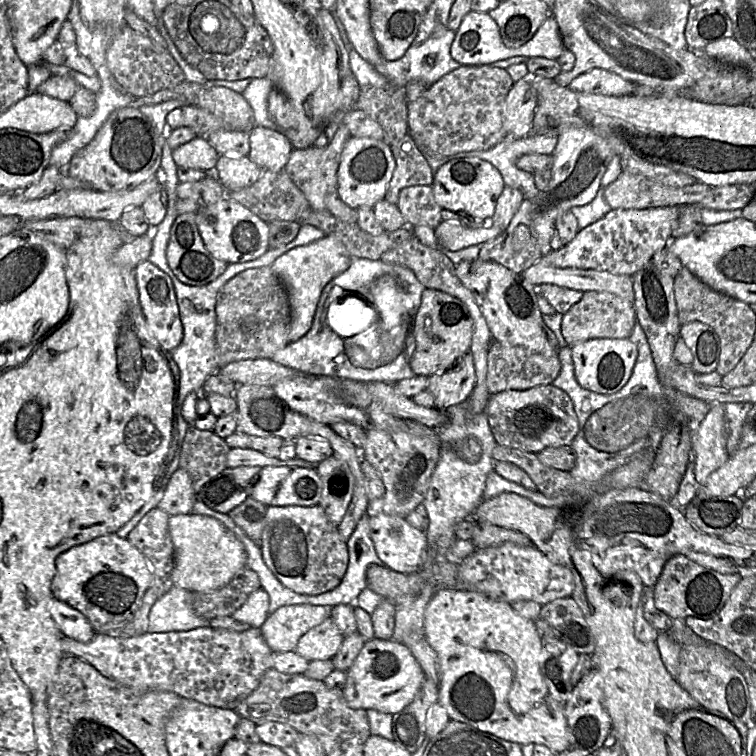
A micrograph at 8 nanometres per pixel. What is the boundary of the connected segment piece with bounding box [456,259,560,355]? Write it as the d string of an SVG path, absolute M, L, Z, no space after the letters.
M462 261L456 265L456 274L472 293L479 306L493 341L523 347L544 355L558 354L560 345L555 334L545 325L537 300L537 289L522 274L515 273L494 261Z

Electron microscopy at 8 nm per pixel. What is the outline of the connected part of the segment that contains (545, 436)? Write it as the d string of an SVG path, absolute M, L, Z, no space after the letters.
M552 384L491 395L486 413L498 445L536 455L549 447L570 446L579 432L572 400Z

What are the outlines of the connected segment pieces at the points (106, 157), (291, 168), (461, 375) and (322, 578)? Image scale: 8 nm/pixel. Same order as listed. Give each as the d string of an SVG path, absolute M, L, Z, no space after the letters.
M119 108L110 114L94 138L73 155L67 174L96 191L133 189L159 171L164 140L139 108Z
M342 123L333 139L325 146L312 146L306 149L294 149L284 171L295 185L304 193L310 207L314 211L326 211L325 198L329 193L337 191L337 175L342 151L350 139L349 130Z
M466 353L452 368L432 375L427 390L434 399L436 408L465 403L476 385L476 371L472 354Z
M319 505L315 506L267 506L264 520L264 527L259 541L263 560L275 577L287 588L299 594L317 595L334 589L341 582L348 566L348 550L346 542L342 539L338 527L334 525L326 516L324 510Z

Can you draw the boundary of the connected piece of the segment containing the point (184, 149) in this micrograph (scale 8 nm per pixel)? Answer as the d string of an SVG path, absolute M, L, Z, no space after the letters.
M195 136L172 150L172 157L178 167L200 169L208 175L214 171L219 154L207 137Z

